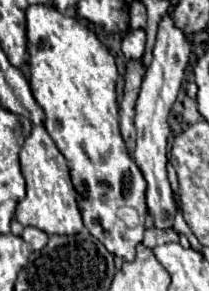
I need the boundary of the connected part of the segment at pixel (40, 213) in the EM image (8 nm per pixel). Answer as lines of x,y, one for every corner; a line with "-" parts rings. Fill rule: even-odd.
34,125
30,135
26,137
22,149
20,149
20,165
22,175
26,179
26,199
18,203
16,207
16,219
22,225
32,225
48,235
66,235
66,233
78,233
82,225
82,215
78,209
78,193
72,187
70,181
70,167
66,157
58,151
50,135
42,125

